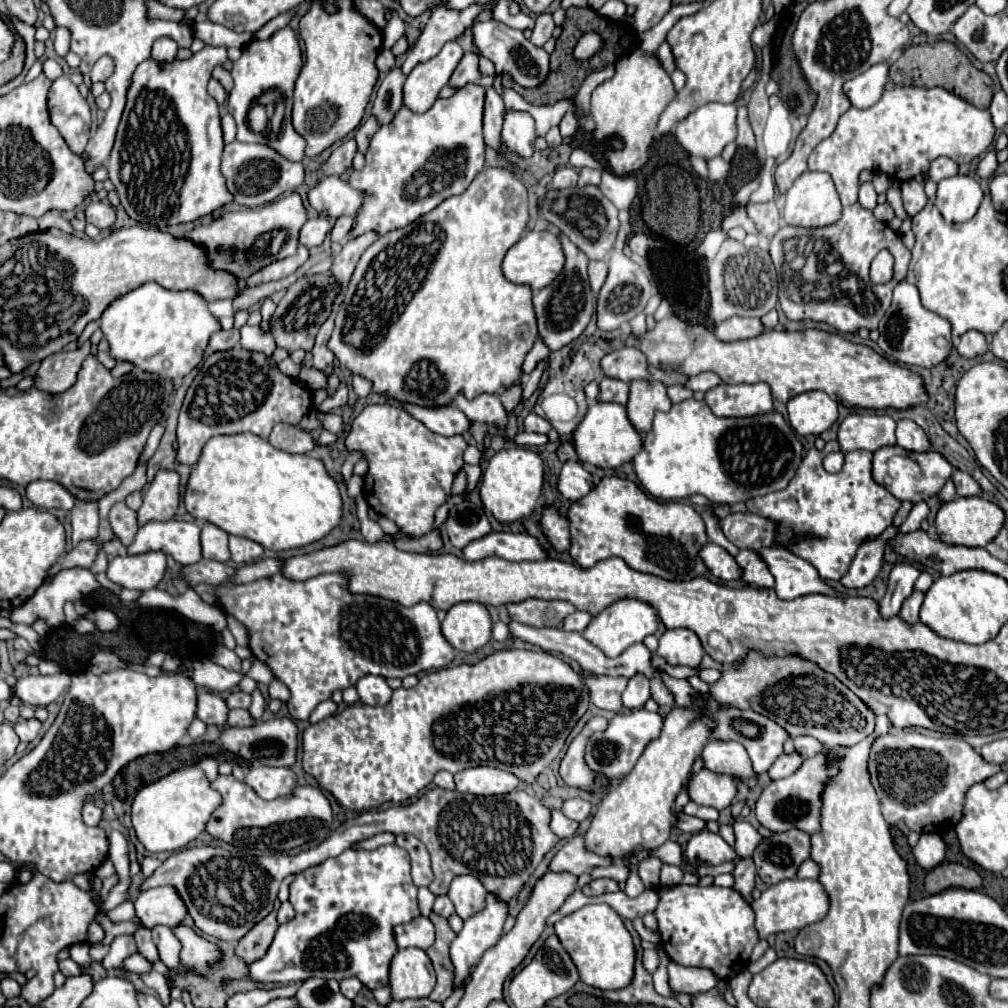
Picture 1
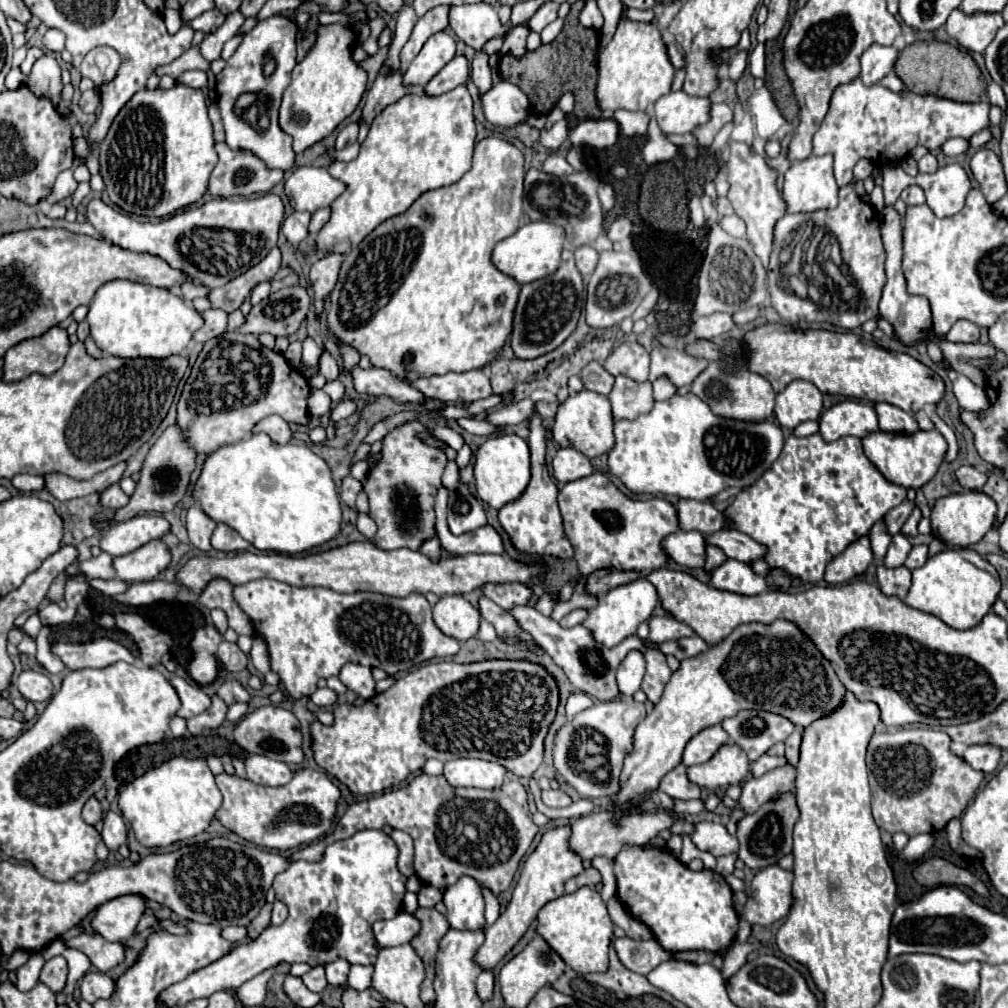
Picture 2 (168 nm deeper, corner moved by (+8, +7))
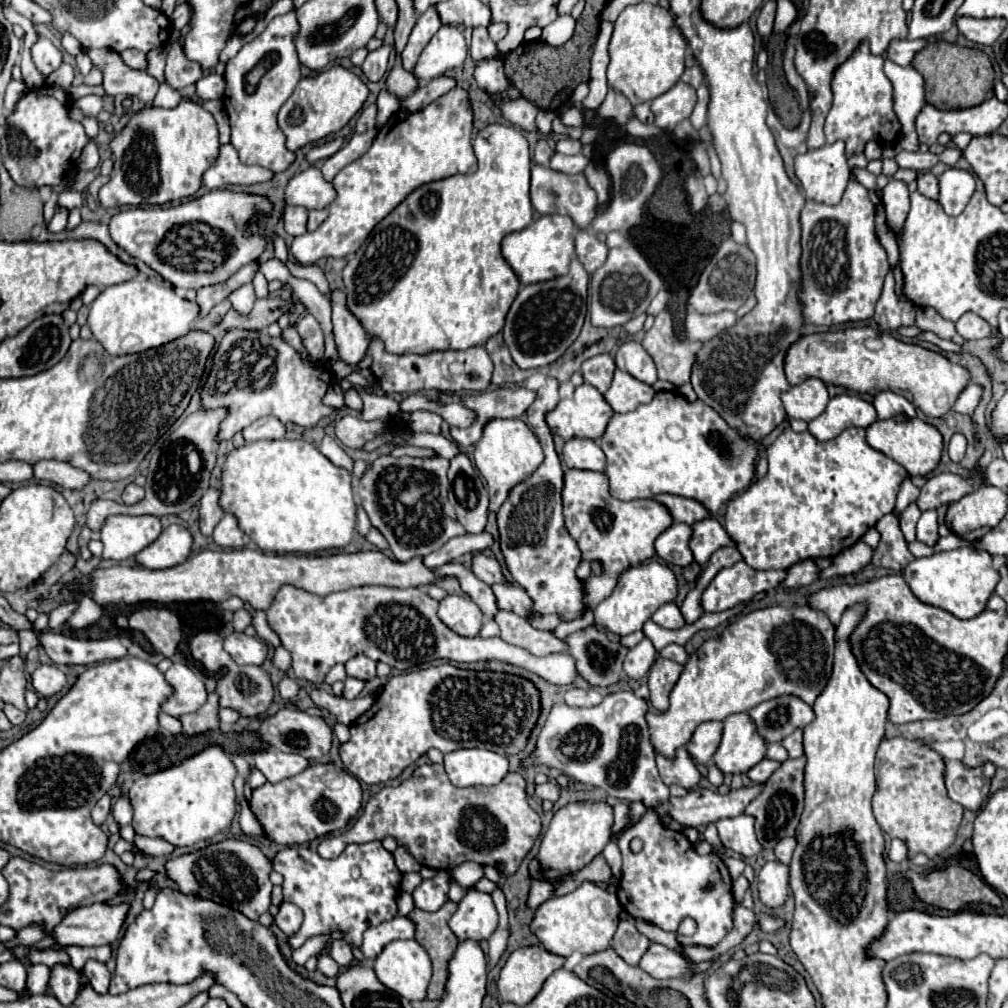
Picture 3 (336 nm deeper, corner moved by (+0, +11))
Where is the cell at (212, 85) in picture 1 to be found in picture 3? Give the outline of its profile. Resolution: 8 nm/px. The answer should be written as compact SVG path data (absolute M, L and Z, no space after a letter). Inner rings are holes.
M178 31L172 33L172 49L170 49L168 59L166 59L164 77L166 77L166 83L170 87L182 89L182 87L194 85L202 77L202 69L200 69L200 65L188 61L184 57L184 51L176 39L178 39Z

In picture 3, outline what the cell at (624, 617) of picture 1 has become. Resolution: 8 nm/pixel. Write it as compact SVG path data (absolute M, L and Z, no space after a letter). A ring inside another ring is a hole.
M648 561L638 567L630 567L620 575L614 591L594 609L594 623L606 627L616 635L628 635L642 629L642 625L652 617L652 613L658 607L672 603L676 597L678 597L678 581L674 571L668 565Z

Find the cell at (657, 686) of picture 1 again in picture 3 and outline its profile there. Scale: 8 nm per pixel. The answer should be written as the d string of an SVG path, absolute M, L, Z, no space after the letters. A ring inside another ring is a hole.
M658 657L654 661L654 665L650 667L648 673L648 687L650 687L650 703L658 709L658 711L666 711L670 701L668 695L672 691L672 687L676 685L680 673L682 673L682 665L664 657Z

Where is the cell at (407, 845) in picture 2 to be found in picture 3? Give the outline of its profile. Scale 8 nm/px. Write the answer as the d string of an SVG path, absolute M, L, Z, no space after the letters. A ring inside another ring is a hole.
M396 849L394 851L394 859L396 859L396 867L402 871L402 873L412 873L412 871L420 871L420 865L418 861L410 855L410 853L404 853L404 849Z

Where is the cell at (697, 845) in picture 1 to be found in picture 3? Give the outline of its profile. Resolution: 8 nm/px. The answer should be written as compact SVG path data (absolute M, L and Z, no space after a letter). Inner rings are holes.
M742 813L738 817L720 819L720 821L716 821L716 827L718 827L722 843L728 849L738 851L742 857L754 857L764 849L762 843L756 839L752 815Z

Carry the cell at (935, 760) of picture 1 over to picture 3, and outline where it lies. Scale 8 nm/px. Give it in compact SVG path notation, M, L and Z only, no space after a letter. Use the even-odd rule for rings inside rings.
M906 737L884 739L876 753L876 793L872 799L874 817L884 833L902 839L908 847L908 859L924 853L928 859L940 857L956 839L964 807L948 799L944 789L944 761L924 747L924 741Z

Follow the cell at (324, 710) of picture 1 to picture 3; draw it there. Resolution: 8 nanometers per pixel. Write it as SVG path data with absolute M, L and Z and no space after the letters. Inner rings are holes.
M348 677L346 681L344 681L344 697L346 699L356 699L358 695L360 695L360 691L364 689L364 685L366 685L366 681L360 681L360 679L354 679L354 677Z

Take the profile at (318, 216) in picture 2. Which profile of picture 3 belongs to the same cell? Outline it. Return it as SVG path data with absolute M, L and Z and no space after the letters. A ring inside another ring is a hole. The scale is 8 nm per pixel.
M326 209L310 211L310 213L308 213L308 225L306 225L308 231L314 231L314 229L316 229L316 227L326 219L326 217L328 217L328 211L326 211Z

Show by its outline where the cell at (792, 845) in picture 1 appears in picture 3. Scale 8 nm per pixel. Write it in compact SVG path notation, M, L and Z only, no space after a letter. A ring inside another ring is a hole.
M804 755L798 759L786 759L764 783L760 795L746 807L746 813L756 817L756 835L766 849L772 849L780 837L794 837L796 833L804 809L804 765Z

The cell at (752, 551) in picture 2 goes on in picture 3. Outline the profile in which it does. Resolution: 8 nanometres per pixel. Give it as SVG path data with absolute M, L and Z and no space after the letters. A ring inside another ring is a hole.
M706 517L692 525L690 549L698 565L704 567L710 555L724 545L732 545L732 541L728 541L728 533L724 533L724 527L714 517Z

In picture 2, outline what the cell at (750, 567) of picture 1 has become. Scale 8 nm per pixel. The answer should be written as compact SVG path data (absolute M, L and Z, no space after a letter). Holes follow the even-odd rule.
M726 559L712 571L712 587L740 595L758 595L768 591L764 577L756 575L750 563L742 563L736 559Z

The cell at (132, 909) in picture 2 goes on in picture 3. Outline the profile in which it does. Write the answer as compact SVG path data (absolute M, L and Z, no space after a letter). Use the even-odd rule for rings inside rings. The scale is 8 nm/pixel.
M94 903L72 909L52 929L52 939L60 947L110 945L118 939L126 913L128 913L126 903L114 907L104 903Z

